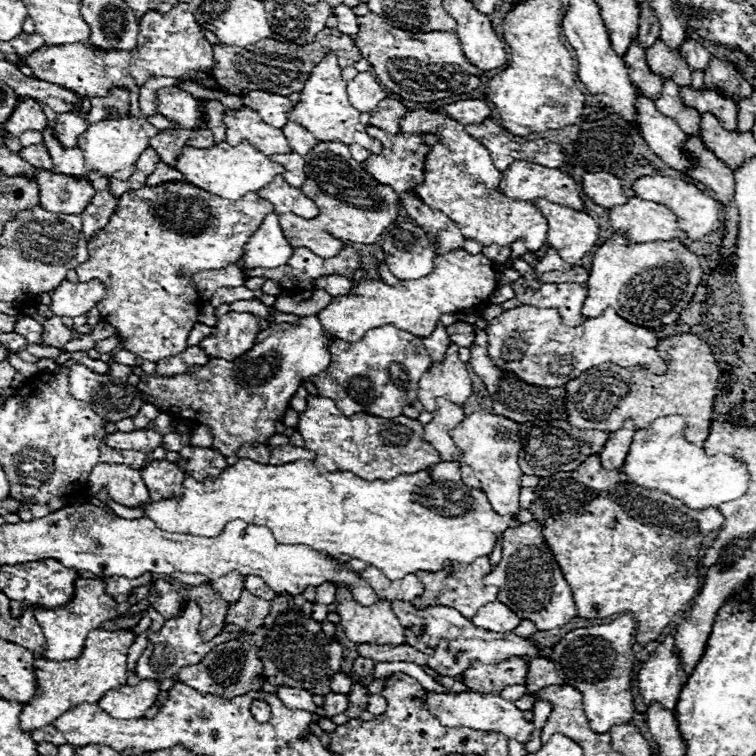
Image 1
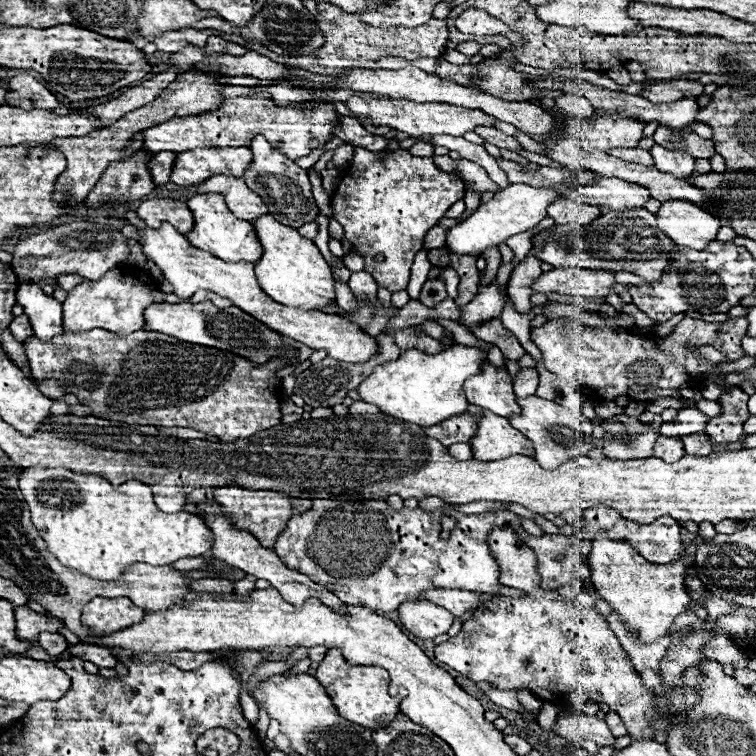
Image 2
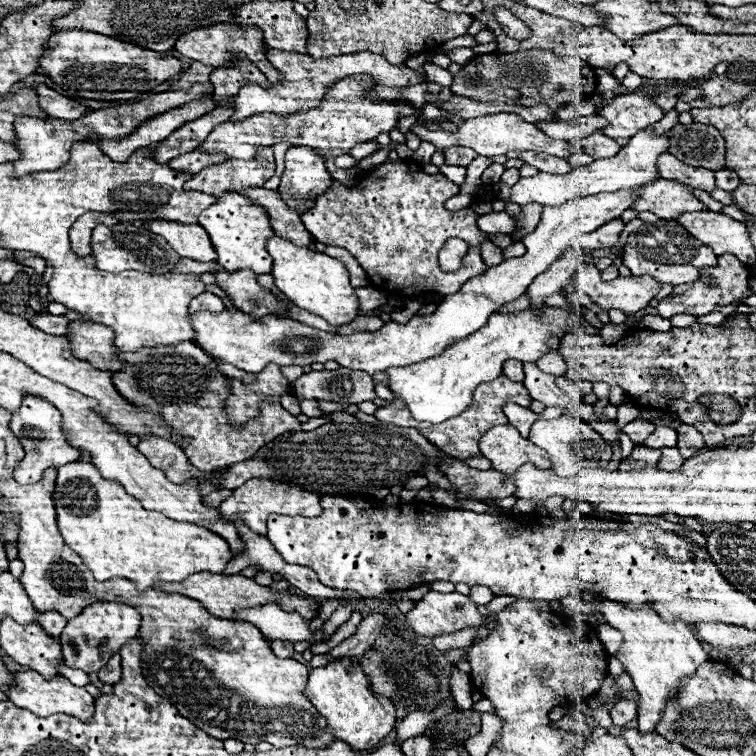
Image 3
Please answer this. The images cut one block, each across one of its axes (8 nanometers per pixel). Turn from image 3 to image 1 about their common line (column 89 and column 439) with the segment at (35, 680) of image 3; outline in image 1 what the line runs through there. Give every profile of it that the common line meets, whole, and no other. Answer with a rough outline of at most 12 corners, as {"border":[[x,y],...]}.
{"border":[[426,692],[444,726],[528,742],[522,710],[498,694]]}

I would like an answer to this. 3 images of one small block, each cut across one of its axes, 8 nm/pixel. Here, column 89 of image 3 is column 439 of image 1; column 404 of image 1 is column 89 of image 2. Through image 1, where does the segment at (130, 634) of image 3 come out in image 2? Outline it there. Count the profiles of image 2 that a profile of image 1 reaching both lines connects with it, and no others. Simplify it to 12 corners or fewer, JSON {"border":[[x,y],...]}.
{"border":[[92,598],[82,610],[90,636],[110,636],[144,618],[128,598]]}

